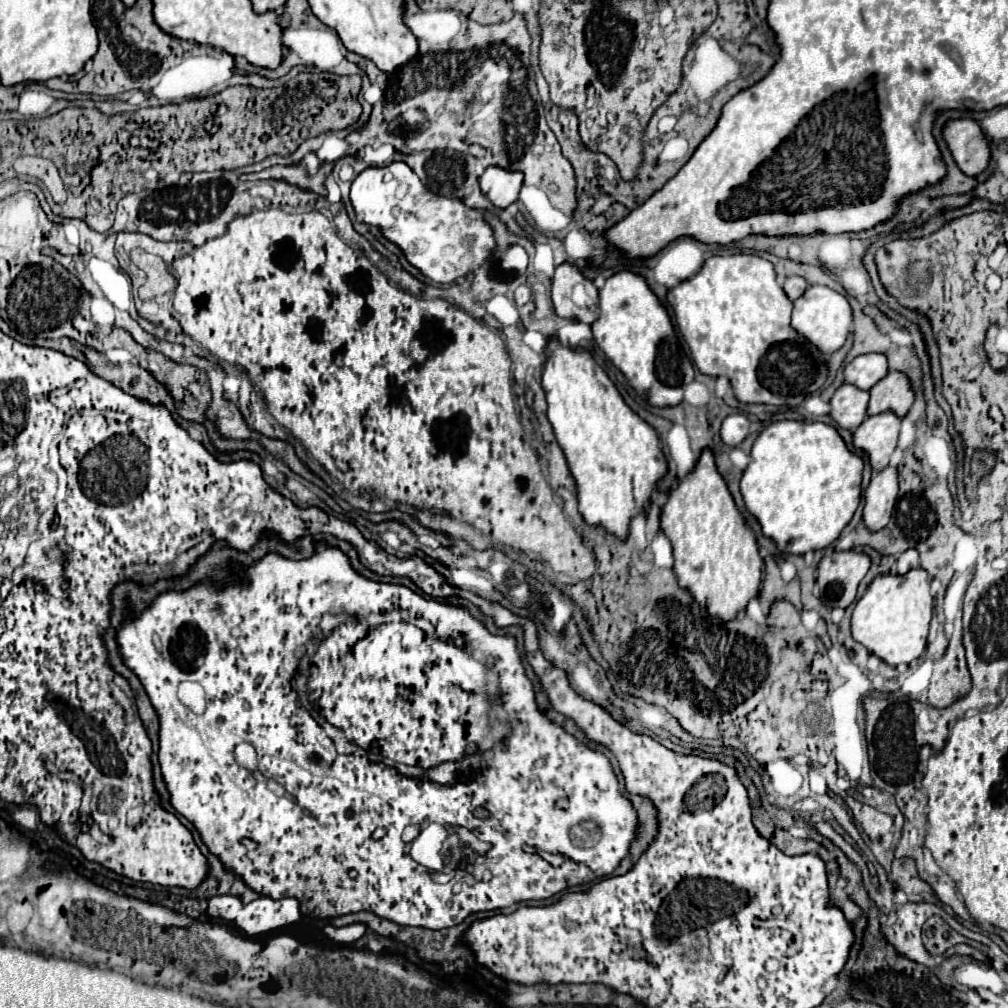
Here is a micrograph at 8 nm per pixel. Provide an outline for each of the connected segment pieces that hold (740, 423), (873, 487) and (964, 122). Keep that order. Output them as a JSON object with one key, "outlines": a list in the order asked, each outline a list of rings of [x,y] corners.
{"outlines":[[[[731,414],[723,420],[719,434],[727,446],[735,448],[745,440],[747,432],[749,432],[749,420],[743,414]]],[[[887,466],[879,474],[875,474],[863,494],[863,524],[869,532],[877,532],[887,526],[895,500],[897,500],[899,484],[897,484],[897,468]]],[[[971,118],[949,120],[943,126],[941,136],[963,174],[977,176],[987,168],[989,146],[975,120]]]]}

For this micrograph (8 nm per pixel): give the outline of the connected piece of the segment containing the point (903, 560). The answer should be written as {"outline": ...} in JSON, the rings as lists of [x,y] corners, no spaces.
{"outline":[[[907,550],[907,552],[903,552],[903,554],[899,554],[899,558],[897,558],[897,570],[895,570],[895,574],[907,574],[909,570],[913,570],[913,568],[917,568],[919,566],[919,554],[917,554],[917,550]]]}

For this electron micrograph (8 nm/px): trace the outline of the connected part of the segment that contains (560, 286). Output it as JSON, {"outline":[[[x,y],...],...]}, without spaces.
{"outline":[[[561,264],[555,270],[553,276],[553,308],[555,314],[561,318],[573,318],[577,322],[585,322],[585,324],[593,324],[599,318],[597,308],[595,310],[587,310],[587,308],[577,308],[571,302],[571,290],[575,284],[583,282],[585,278],[581,276],[581,272],[571,266],[571,264]]]}

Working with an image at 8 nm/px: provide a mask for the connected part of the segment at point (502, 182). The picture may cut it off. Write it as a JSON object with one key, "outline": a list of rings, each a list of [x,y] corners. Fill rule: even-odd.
{"outline":[[[489,166],[479,178],[481,192],[495,208],[507,208],[519,196],[523,184],[523,174],[509,172],[499,166]]]}

